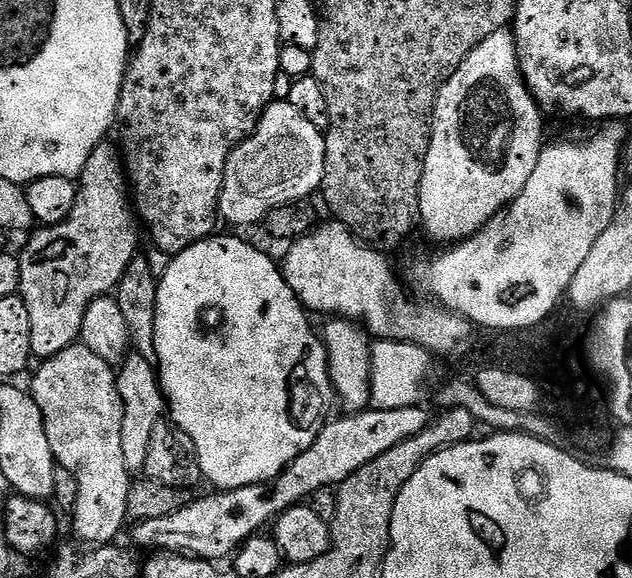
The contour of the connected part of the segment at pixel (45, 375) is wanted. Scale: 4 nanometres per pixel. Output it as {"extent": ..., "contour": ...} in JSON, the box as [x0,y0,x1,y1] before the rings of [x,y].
{"extent":[29,342,133,546],"contour":[[[81,342],[70,344],[38,367],[29,391],[43,415],[56,465],[69,470],[77,482],[75,509],[69,516],[74,539],[87,546],[115,544],[123,524],[128,523],[127,503],[133,483],[121,451],[123,403],[115,385],[116,369]]]}

